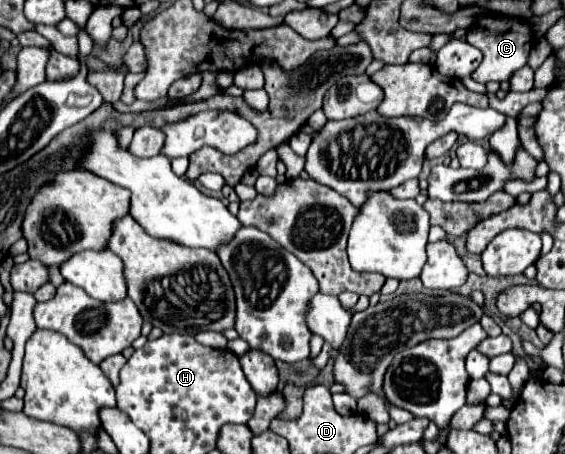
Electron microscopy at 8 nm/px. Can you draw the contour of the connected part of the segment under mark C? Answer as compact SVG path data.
M480 17L468 31L466 35L468 43L478 47L484 53L484 63L478 65L478 69L472 73L474 81L480 83L488 83L488 81L506 81L510 79L510 75L520 69L526 59L528 53L532 49L532 29L526 21L514 19L514 17Z

